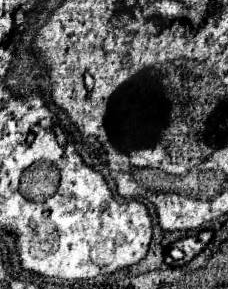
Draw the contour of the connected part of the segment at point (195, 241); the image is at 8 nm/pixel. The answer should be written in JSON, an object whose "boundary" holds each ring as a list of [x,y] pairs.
{"boundary":[[[202,230],[196,236],[188,236],[188,238],[180,238],[174,242],[176,248],[180,248],[184,252],[182,260],[166,260],[170,266],[182,266],[186,262],[190,262],[196,254],[200,254],[204,250],[204,246],[212,240],[212,230]]]}

